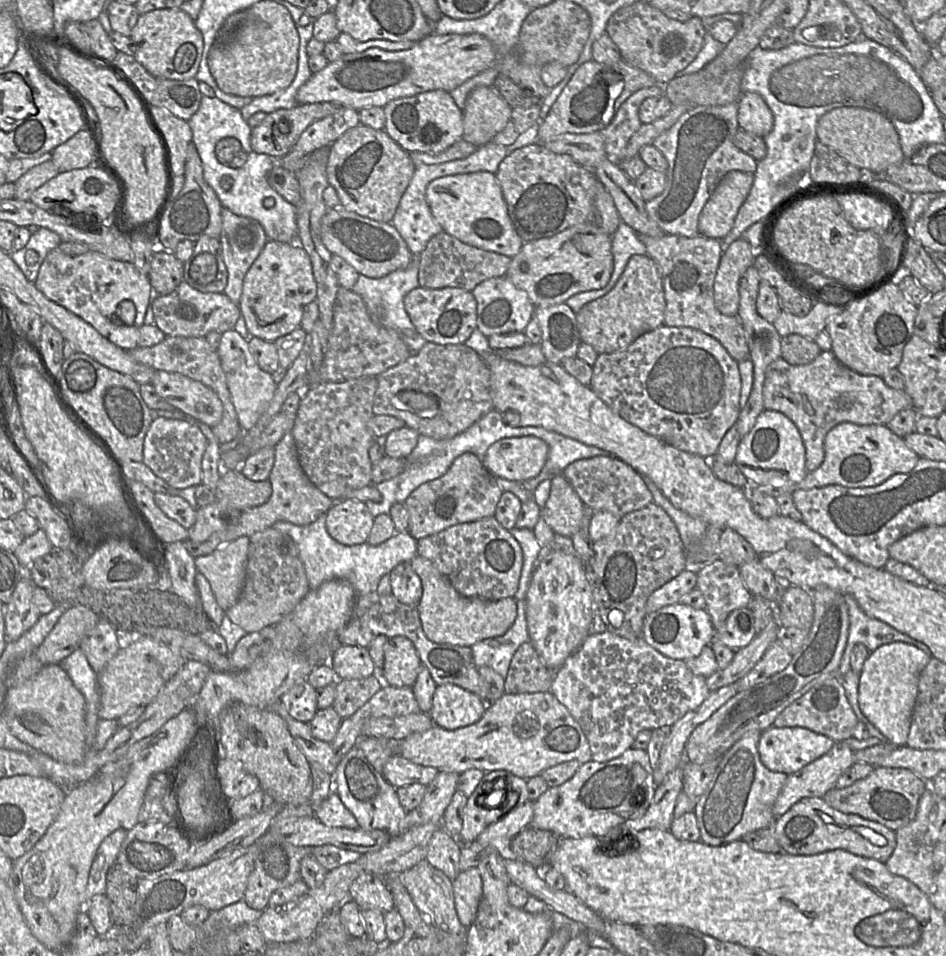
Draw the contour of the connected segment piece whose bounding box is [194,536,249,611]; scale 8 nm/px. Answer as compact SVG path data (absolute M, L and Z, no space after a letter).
M242 536L194 560L197 572L207 578L218 605L224 611L237 602L242 592L248 546L249 537Z

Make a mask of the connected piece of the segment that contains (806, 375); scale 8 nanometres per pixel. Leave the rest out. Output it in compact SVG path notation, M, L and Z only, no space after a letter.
M822 351L812 362L805 365L793 365L783 358L772 362L766 370L763 388L764 407L776 410L790 418L801 434L806 449L806 469L817 469L824 460L824 440L827 433L842 422L859 425L888 424L901 410L912 408L911 397L904 389L897 390L888 386L882 377L863 375L843 365L832 351Z

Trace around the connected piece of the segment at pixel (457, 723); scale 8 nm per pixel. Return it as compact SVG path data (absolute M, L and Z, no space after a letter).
M455 684L437 686L432 698L429 716L435 725L456 730L477 722L487 703L476 694Z

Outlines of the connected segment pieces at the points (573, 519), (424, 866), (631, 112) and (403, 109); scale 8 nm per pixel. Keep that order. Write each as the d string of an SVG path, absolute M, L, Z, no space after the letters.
M563 475L551 479L550 496L541 517L555 534L571 538L580 528L585 505Z
M426 860L399 874L413 903L420 913L435 927L452 934L466 934L467 928L458 919L452 881Z
M658 83L630 95L619 107L613 121L600 130L607 157L612 162L622 162L629 139L642 125L638 115L641 103L648 97L663 95L664 85Z
M445 90L426 91L384 106L385 131L407 152L439 153L463 139L463 112Z

